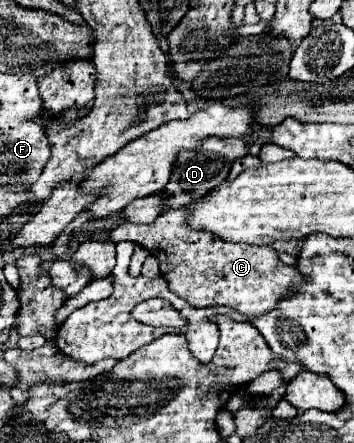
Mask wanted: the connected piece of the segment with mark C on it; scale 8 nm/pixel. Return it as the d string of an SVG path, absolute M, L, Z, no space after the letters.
M184 207L160 213L152 225L122 223L110 233L110 241L132 241L148 249L160 261L160 271L168 279L172 291L198 309L226 305L248 317L262 315L276 307L288 289L304 281L300 271L280 263L276 251L268 245L224 243L206 231L184 227Z

